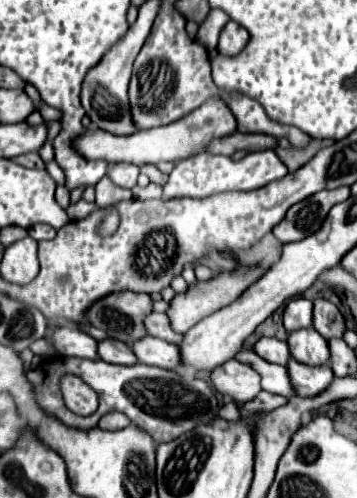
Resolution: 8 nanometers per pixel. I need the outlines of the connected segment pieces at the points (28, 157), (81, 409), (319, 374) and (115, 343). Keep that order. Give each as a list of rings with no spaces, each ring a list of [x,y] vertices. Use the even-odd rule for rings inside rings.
[[[26,153],[26,155],[18,155],[18,157],[14,157],[12,159],[14,163],[18,163],[18,165],[22,165],[22,167],[30,167],[30,169],[44,169],[44,161],[40,159],[40,155],[38,153]]]
[[[64,375],[60,381],[66,407],[76,415],[92,415],[98,407],[98,395],[76,375]]]
[[[290,359],[286,369],[288,369],[292,389],[298,397],[318,395],[334,379],[328,365],[304,365],[304,363],[298,363],[296,359]]]
[[[102,339],[98,341],[98,357],[108,363],[118,365],[134,365],[134,353],[130,353],[130,347],[118,339]]]

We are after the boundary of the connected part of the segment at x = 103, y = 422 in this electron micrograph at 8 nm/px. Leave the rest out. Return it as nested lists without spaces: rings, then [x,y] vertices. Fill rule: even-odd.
[[[110,411],[110,413],[106,413],[106,415],[100,419],[100,423],[98,423],[98,427],[100,427],[100,429],[106,429],[106,431],[124,429],[126,425],[130,425],[130,419],[128,419],[126,415],[122,415],[120,411]]]

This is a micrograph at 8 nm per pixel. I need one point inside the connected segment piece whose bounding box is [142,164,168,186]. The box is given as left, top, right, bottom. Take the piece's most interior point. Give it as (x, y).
(157, 177)

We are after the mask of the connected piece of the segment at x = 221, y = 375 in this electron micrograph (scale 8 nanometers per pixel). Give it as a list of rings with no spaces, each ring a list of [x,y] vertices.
[[[230,359],[224,365],[216,367],[210,373],[210,381],[220,395],[232,397],[236,403],[254,399],[254,395],[258,395],[258,391],[262,389],[260,375],[248,365],[238,363],[236,359]]]

